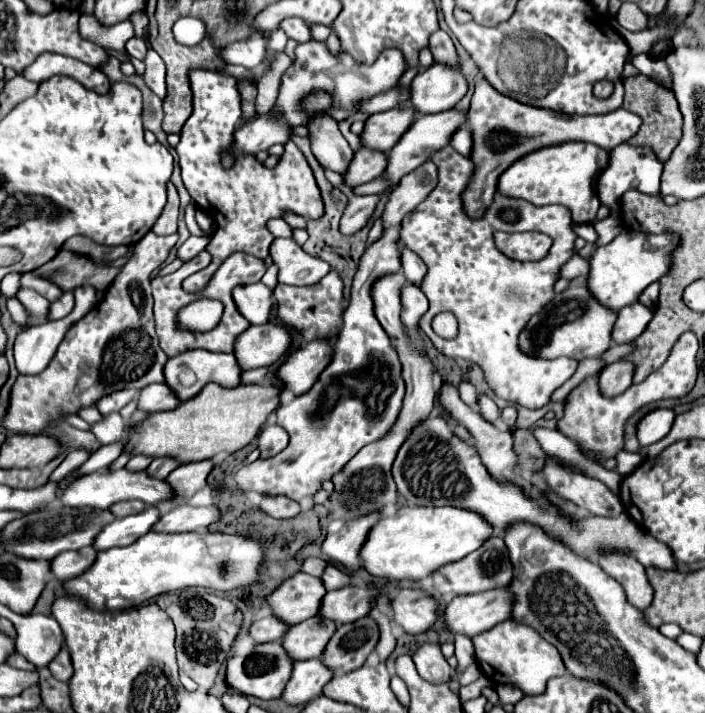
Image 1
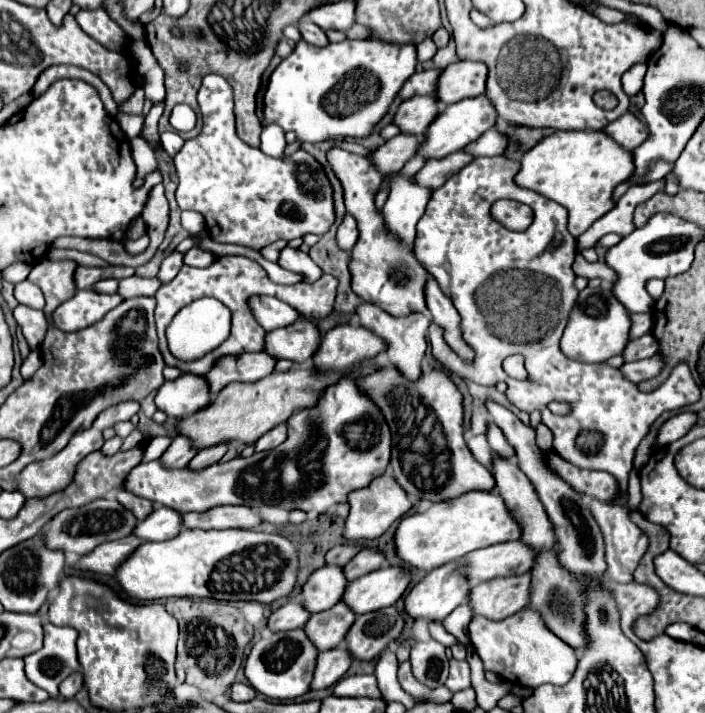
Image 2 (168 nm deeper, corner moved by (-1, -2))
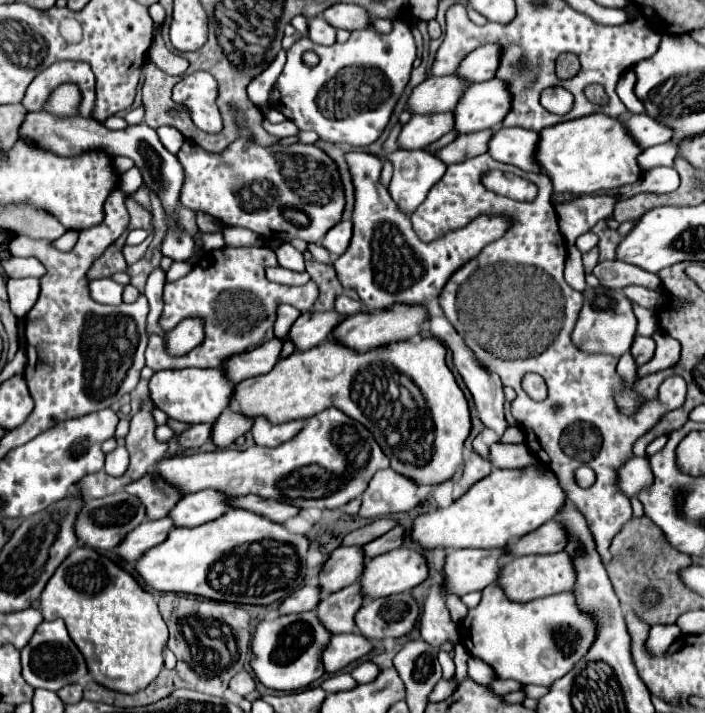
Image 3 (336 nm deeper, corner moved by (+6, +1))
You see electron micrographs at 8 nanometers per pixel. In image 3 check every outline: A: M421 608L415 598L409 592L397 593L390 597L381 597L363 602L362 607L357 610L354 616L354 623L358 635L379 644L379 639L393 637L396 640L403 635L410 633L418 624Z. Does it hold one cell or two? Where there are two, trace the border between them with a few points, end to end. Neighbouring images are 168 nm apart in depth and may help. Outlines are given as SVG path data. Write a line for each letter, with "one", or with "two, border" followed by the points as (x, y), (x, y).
A: one

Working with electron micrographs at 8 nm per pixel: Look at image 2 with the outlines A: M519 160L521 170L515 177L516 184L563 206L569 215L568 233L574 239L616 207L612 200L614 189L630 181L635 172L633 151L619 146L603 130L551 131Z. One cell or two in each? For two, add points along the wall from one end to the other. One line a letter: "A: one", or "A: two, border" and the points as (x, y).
A: one

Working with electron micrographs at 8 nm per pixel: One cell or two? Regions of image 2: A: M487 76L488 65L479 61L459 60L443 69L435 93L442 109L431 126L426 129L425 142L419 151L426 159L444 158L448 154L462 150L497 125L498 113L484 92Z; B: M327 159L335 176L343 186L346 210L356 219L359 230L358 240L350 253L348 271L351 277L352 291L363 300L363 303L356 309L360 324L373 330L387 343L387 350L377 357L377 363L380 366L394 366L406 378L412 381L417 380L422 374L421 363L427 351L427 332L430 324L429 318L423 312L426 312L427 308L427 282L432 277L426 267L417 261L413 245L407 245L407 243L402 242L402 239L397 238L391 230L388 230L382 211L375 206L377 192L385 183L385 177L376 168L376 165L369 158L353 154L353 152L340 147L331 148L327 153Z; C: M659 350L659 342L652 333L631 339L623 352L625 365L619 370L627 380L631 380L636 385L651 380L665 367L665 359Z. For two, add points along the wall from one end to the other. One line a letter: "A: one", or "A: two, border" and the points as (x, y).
A: two, border (484, 94), (480, 93), (473, 97), (466, 97), (442, 106)
B: two, border (363, 303), (374, 303), (392, 316), (403, 316), (412, 312), (422, 313)
C: two, border (658, 353), (647, 358), (625, 363)

